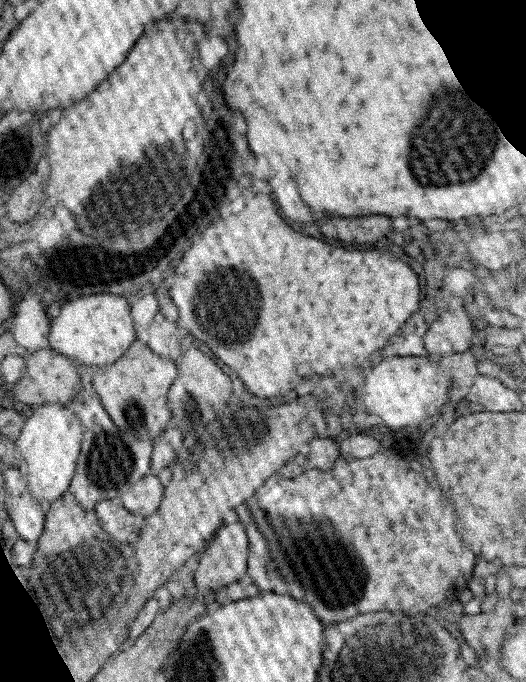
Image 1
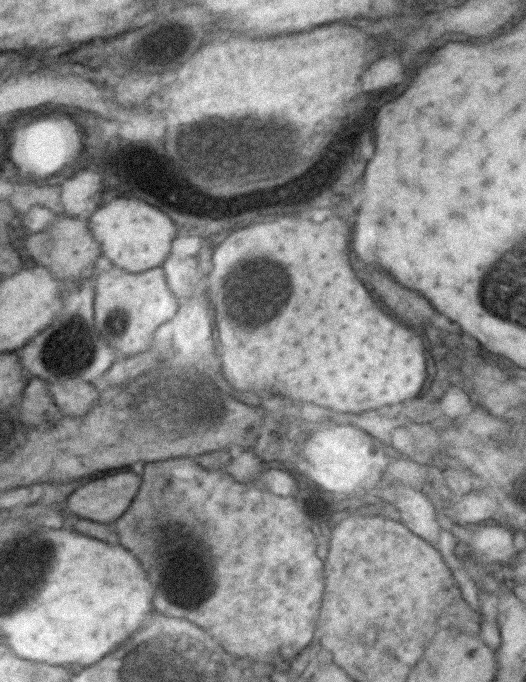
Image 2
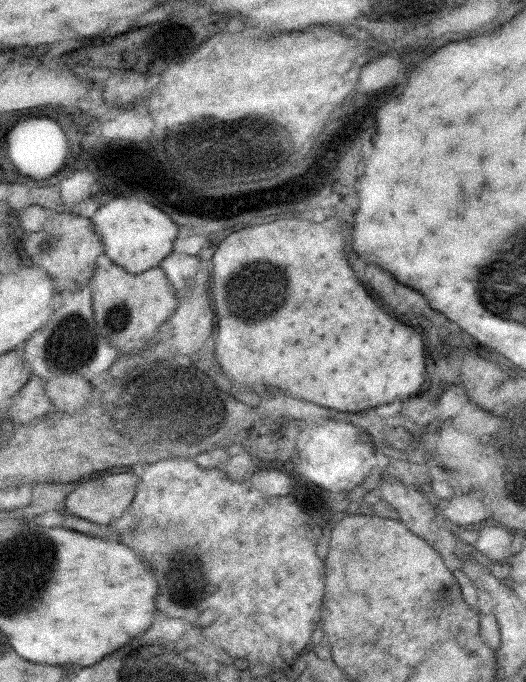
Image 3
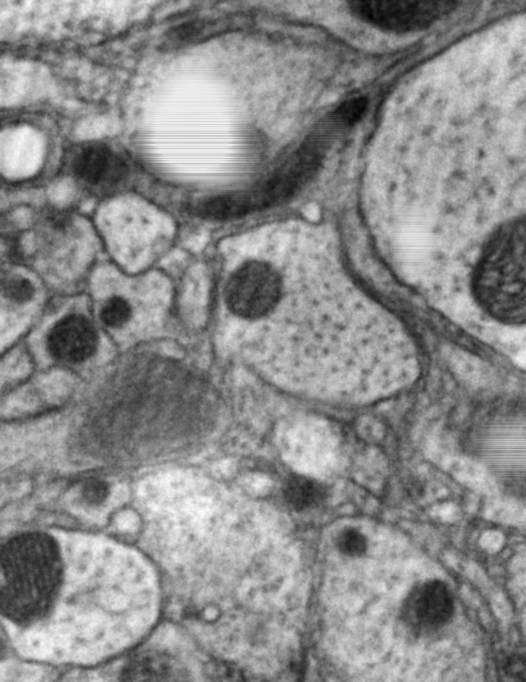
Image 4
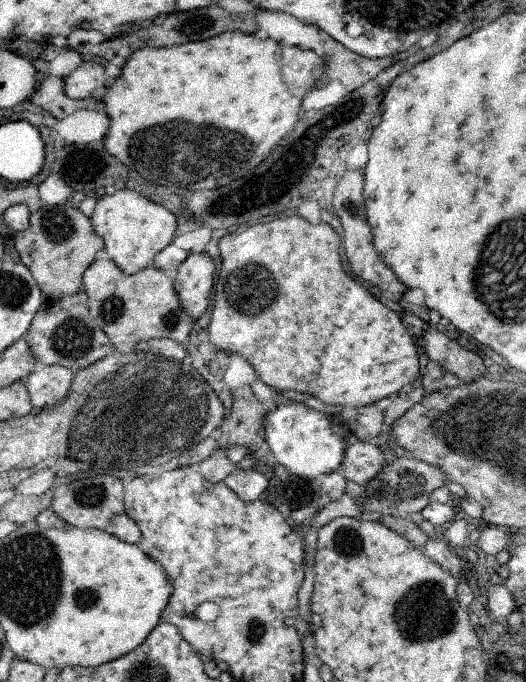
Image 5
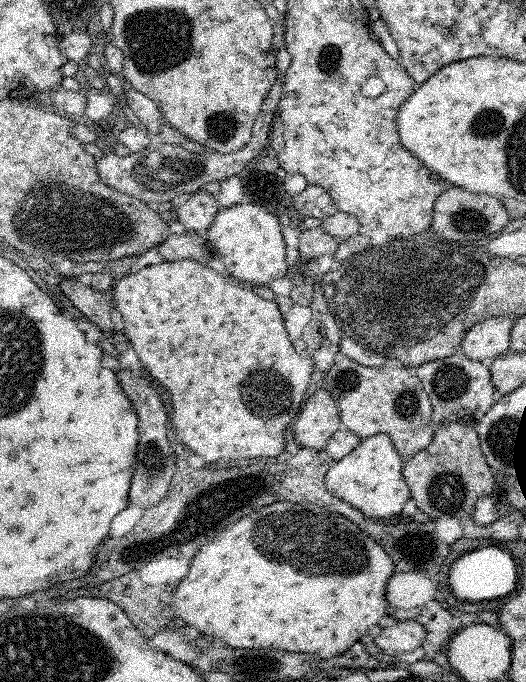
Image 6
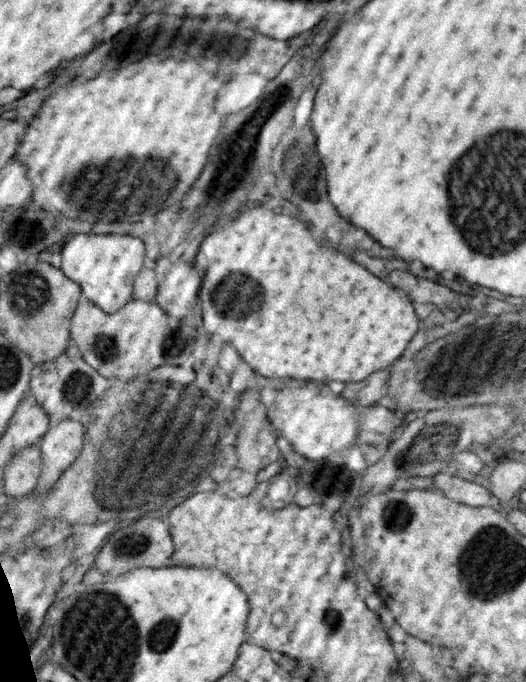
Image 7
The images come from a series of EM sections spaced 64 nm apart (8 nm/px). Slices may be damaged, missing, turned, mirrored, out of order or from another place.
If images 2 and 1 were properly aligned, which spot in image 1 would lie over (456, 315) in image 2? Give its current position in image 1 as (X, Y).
(406, 209)

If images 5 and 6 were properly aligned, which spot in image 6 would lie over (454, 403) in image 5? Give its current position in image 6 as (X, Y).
(87, 244)

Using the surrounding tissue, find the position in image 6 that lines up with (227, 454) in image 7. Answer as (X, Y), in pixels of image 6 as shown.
(347, 256)

